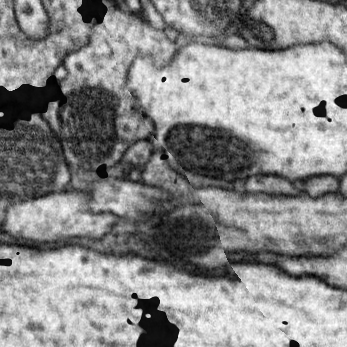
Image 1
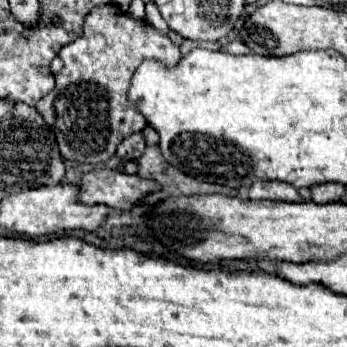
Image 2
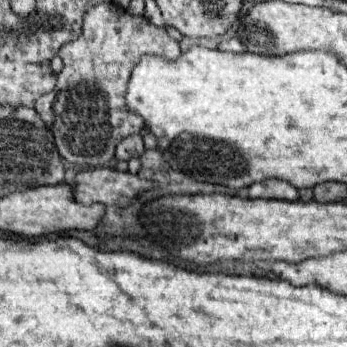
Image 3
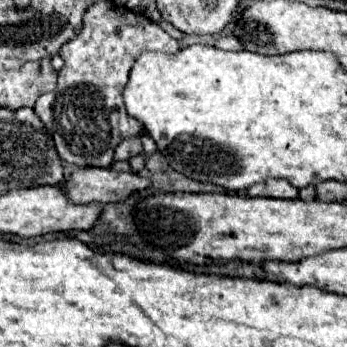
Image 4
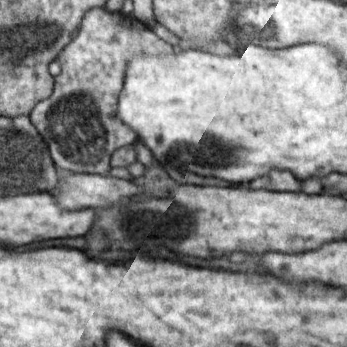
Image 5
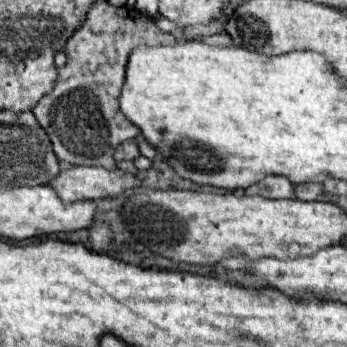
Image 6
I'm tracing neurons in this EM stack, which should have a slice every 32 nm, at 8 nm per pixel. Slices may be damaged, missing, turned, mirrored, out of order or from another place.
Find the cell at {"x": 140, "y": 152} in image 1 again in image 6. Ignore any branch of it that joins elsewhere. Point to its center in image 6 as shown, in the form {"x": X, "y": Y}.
{"x": 128, "y": 151}

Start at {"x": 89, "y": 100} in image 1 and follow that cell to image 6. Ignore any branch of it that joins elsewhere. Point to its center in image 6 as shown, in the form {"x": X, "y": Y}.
{"x": 82, "y": 115}

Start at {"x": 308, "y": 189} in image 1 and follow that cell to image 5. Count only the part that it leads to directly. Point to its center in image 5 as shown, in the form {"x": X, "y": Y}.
{"x": 335, "y": 183}

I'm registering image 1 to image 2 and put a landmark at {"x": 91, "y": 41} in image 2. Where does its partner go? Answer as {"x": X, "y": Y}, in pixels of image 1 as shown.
{"x": 96, "y": 48}

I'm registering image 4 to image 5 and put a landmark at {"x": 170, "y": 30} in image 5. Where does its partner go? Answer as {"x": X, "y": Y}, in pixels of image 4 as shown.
{"x": 174, "y": 23}

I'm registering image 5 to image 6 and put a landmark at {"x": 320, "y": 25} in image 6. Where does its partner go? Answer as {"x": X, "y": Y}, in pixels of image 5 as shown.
{"x": 324, "y": 18}

